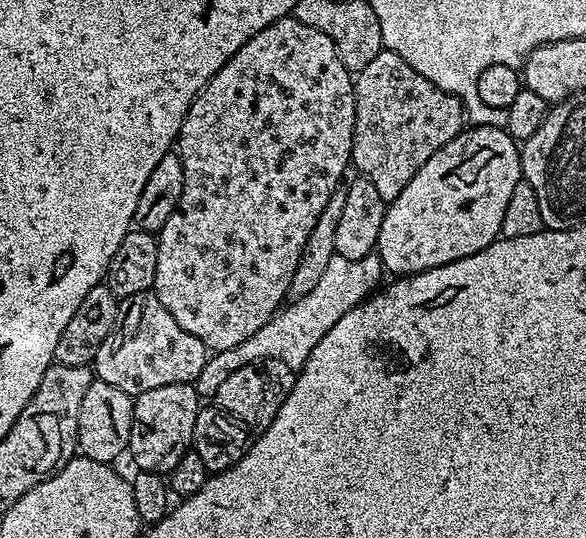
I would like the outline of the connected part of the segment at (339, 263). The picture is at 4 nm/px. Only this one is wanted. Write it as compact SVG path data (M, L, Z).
M371 253L359 259L349 259L334 255L328 261L328 269L321 275L320 281L304 297L290 299L279 309L264 325L264 329L256 329L248 341L240 341L240 345L232 345L232 349L213 352L207 358L204 369L194 378L194 388L199 396L217 396L220 385L224 380L236 373L236 369L244 369L244 365L258 363L262 359L275 359L284 361L295 373L302 370L308 361L312 349L324 338L324 333L348 313L348 309L356 309L365 299L369 299L375 291L379 290L378 283L384 276L382 259L376 253Z

